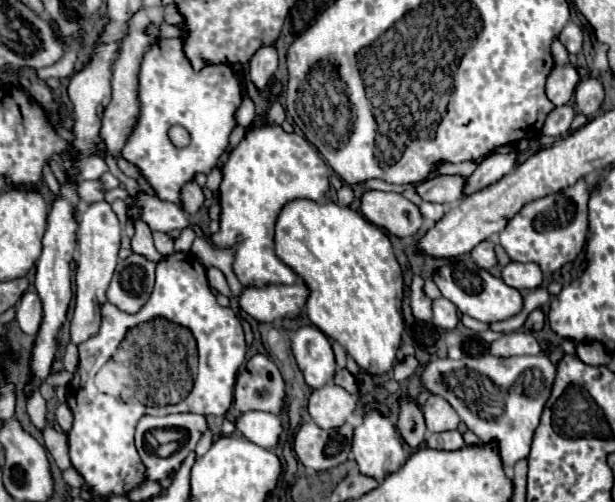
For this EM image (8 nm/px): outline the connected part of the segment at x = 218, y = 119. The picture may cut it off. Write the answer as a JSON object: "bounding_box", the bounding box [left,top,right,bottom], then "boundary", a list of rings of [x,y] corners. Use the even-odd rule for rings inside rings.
{"bounding_box":[121,37,243,209],"boundary":[[[183,37],[159,39],[151,45],[151,51],[153,63],[149,71],[143,69],[143,61],[139,71],[139,121],[121,155],[141,171],[161,201],[175,203],[183,209],[183,185],[199,173],[209,175],[229,145],[229,135],[235,127],[233,115],[243,97],[241,85],[233,69],[225,63],[205,65],[195,71],[185,55]],[[173,125],[183,125],[189,131],[191,143],[187,147],[179,149],[171,143],[167,133]]]}

